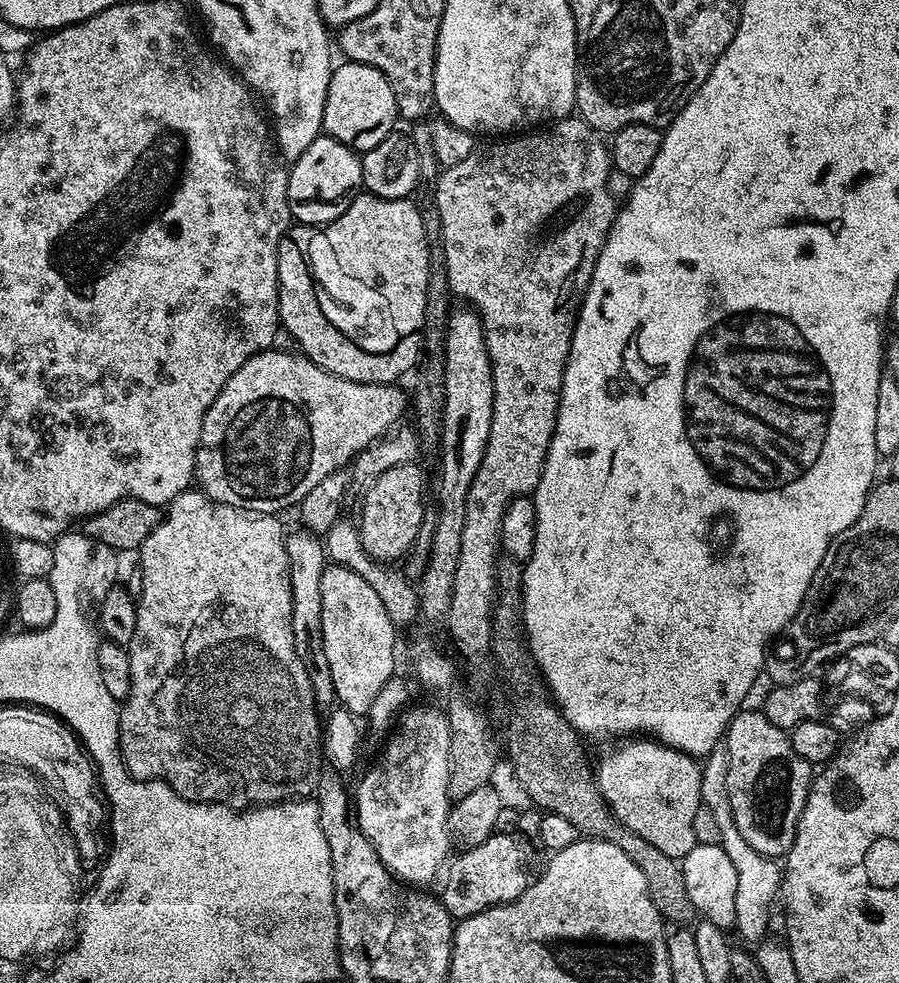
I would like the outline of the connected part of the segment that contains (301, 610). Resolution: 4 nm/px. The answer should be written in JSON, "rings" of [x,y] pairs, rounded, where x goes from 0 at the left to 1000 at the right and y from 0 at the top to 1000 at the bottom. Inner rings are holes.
{"rings":[[[321,540],[316,554],[323,576],[323,596],[325,604],[325,625],[323,635],[327,641],[327,659],[331,673],[345,690],[345,698],[352,707],[353,717],[368,717],[374,712],[372,690],[367,690],[367,673],[363,673],[363,657],[358,649],[358,584],[363,577],[359,548],[350,541]]]}

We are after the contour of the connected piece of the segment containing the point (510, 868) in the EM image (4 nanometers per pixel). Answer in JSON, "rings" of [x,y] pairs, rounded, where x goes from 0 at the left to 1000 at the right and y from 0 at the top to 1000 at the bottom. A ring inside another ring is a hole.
{"rings":[[[545,849],[541,852],[541,857],[513,866],[513,871],[507,876],[504,874],[497,880],[496,886],[492,891],[492,896],[494,895],[494,908],[488,908],[487,914],[493,918],[496,927],[503,931],[504,937],[511,938],[523,934],[527,930],[536,930],[536,926],[542,924],[572,918],[587,904],[590,891],[583,888],[583,871],[578,868],[578,859],[574,855],[576,854],[573,849]]]}

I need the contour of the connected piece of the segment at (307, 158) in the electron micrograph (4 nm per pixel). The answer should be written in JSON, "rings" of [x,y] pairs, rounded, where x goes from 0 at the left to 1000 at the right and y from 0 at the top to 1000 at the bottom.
{"rings":[[[357,136],[320,171],[320,209],[326,225],[359,230],[376,222],[405,191],[400,159],[370,138]]]}

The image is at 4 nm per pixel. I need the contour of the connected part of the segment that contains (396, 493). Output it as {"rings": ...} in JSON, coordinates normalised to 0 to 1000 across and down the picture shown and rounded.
{"rings":[[[466,471],[444,472],[409,499],[404,502],[405,518],[400,521],[398,536],[407,560],[416,569],[424,572],[445,572],[458,557],[458,552],[467,545],[467,536],[472,533],[472,480]]]}

